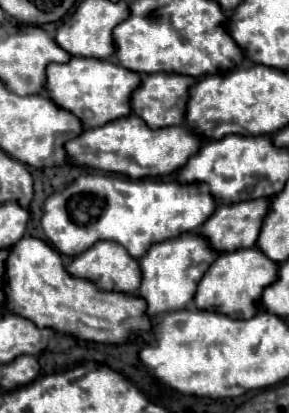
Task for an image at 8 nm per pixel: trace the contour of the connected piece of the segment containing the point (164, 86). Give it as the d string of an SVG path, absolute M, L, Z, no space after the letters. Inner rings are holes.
M153 73L145 75L141 79L141 85L133 91L131 95L131 111L141 117L147 127L159 129L159 127L171 127L171 125L181 125L183 115L185 115L185 105L189 99L189 87L193 85L195 79L185 77L185 75L169 75L169 73Z

